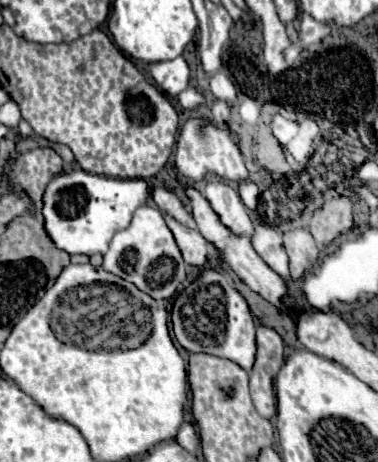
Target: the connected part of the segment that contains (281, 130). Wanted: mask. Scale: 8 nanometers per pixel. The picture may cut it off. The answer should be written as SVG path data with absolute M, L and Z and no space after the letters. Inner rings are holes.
M276 115L276 117L274 117L272 129L274 129L274 135L280 139L282 145L288 145L288 141L298 133L298 125L296 125L294 121L284 119L282 115Z

